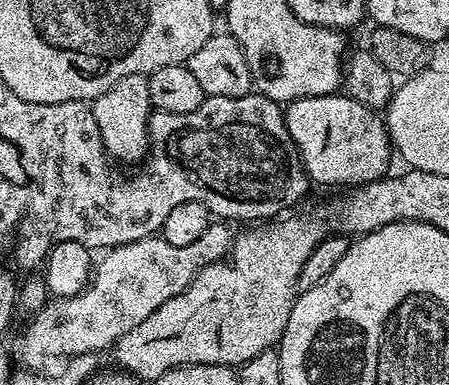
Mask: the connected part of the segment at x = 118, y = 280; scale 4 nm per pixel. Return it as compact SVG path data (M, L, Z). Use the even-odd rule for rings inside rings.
M212 222L189 245L169 245L162 237L152 237L110 248L104 254L107 256L94 264L91 282L84 291L68 299L52 298L28 318L31 320L19 347L19 359L23 362L20 364L27 369L39 369L46 359L91 355L106 347L114 348L115 342L129 333L129 329L141 325L149 313L183 292L201 268L226 256L233 242L233 231L227 227L230 226L226 222Z

